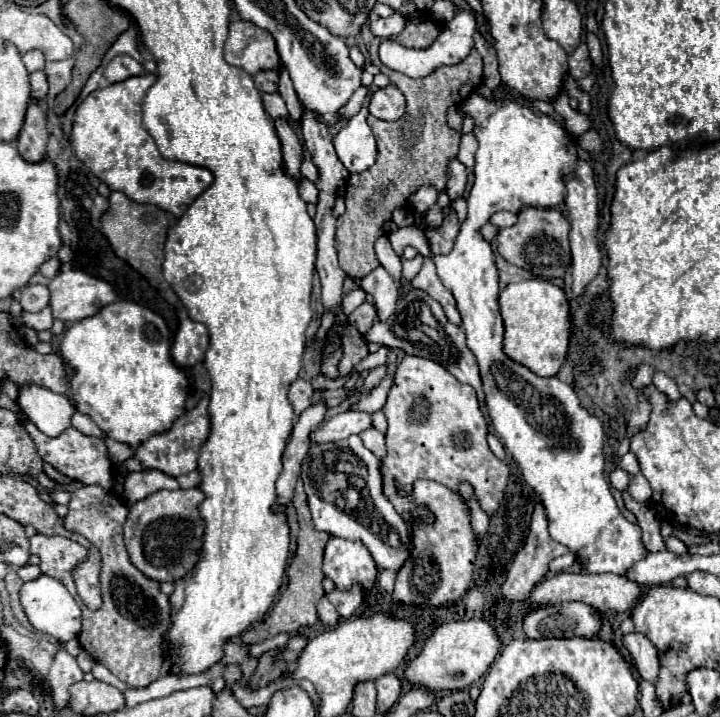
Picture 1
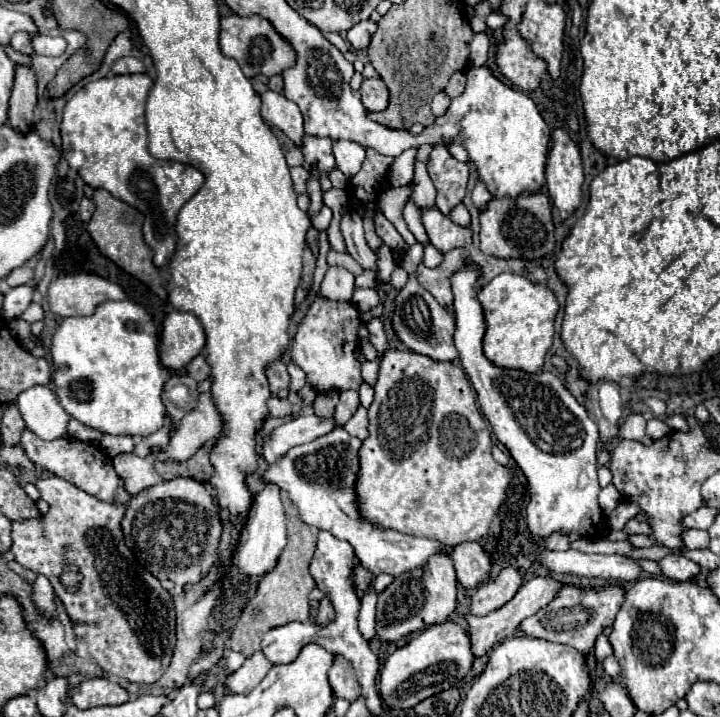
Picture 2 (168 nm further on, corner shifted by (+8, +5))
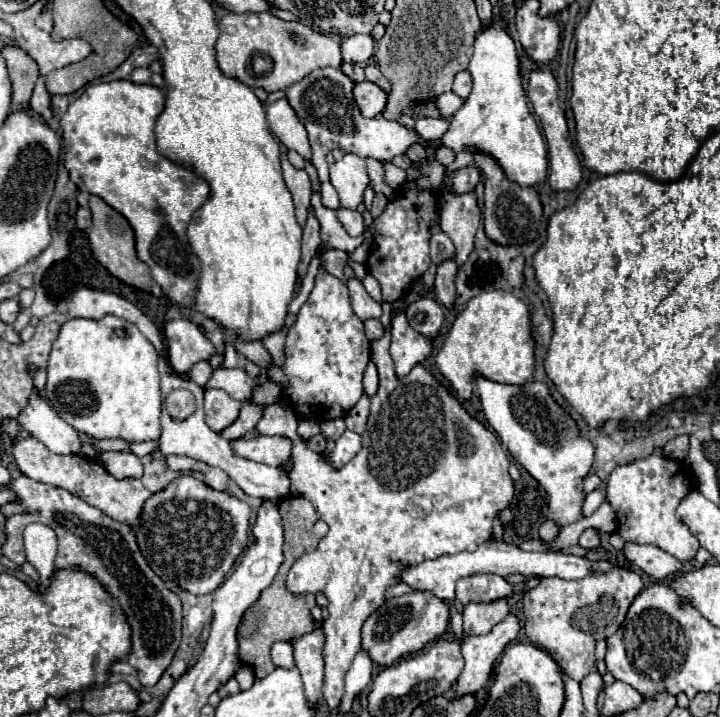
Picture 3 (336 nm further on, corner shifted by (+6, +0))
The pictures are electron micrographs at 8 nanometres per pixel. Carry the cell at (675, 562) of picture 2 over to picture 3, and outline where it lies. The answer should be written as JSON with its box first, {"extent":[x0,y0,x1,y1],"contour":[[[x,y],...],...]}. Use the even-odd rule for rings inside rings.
{"extent":[622,542,682,580],"contour":[[[626,542],[622,552],[630,562],[634,562],[640,570],[644,570],[654,580],[666,580],[682,570],[682,564],[674,556],[670,556],[668,552],[656,546]]]}

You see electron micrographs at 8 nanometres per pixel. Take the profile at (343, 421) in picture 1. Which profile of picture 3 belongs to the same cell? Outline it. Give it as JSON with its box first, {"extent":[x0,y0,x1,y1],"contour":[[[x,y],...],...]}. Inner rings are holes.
{"extent":[232,436,292,466],"contour":[[[258,436],[252,440],[240,438],[232,442],[232,452],[236,452],[236,456],[268,466],[280,466],[284,460],[288,460],[290,450],[292,442],[284,436]]]}

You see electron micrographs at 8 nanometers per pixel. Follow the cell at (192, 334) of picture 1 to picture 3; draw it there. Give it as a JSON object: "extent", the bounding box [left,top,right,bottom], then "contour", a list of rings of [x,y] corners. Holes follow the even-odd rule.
{"extent":[164,318,218,374],"contour":[[[186,318],[168,322],[164,336],[168,342],[168,362],[178,374],[186,374],[196,362],[210,360],[218,354],[212,342],[198,330],[198,326]]]}

